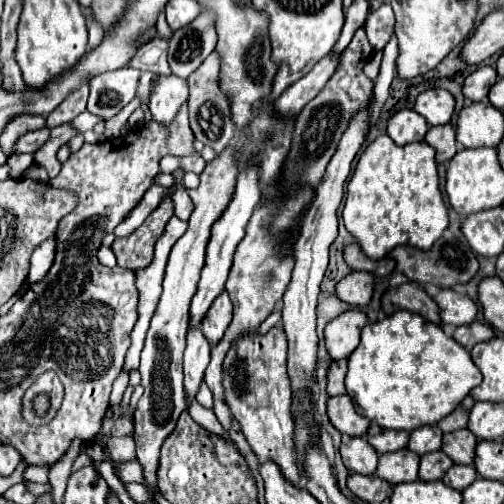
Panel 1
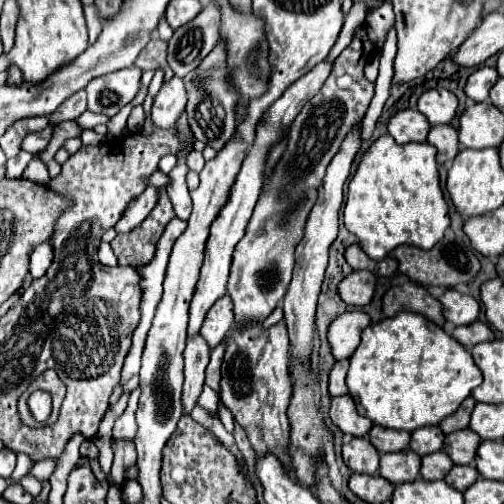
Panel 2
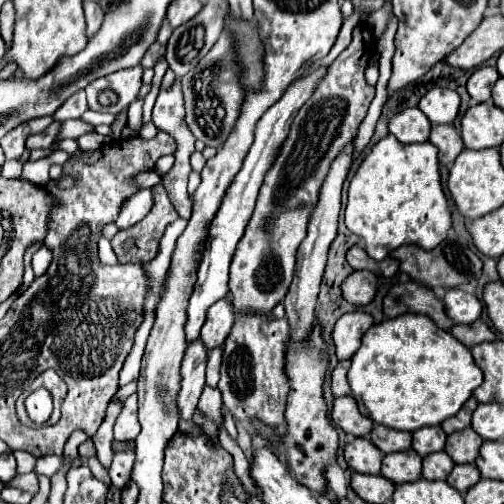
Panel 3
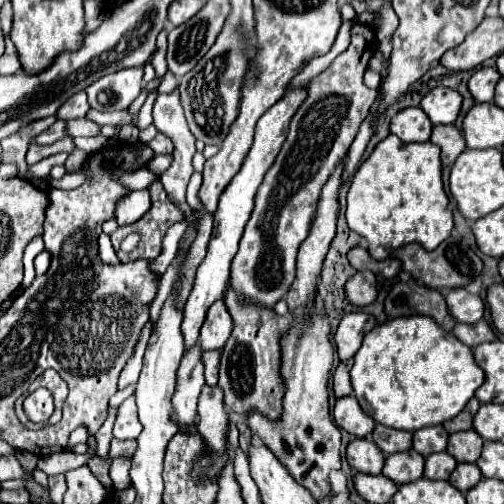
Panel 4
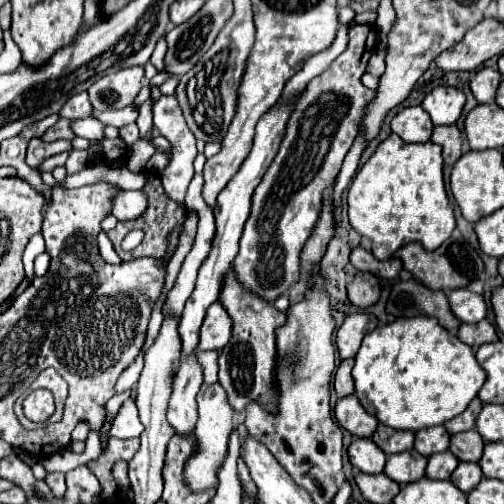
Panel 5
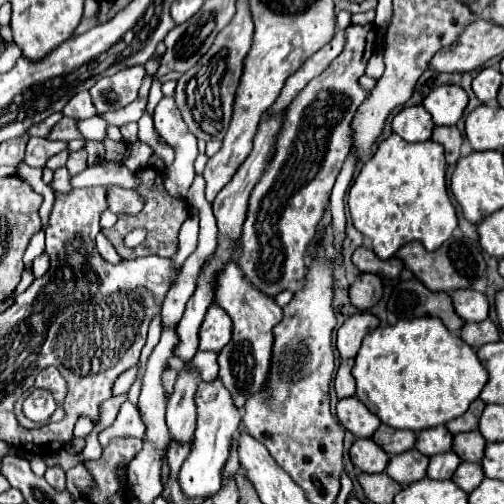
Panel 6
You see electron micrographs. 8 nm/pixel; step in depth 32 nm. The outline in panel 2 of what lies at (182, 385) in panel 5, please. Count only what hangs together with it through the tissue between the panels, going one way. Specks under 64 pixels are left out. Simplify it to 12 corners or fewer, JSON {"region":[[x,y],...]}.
{"region":[[200,334],[184,350],[184,414],[198,402],[210,346]]}

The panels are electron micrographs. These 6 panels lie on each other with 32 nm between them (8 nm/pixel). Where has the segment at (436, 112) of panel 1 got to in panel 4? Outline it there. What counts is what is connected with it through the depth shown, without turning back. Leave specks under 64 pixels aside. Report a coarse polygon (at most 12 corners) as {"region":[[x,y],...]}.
{"region":[[432,88],[420,102],[432,124],[452,124],[462,96]]}

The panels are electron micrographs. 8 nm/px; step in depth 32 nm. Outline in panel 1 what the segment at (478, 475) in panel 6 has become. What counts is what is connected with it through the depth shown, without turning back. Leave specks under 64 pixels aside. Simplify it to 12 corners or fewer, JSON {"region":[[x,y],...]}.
{"region":[[454,464],[442,482],[458,492],[476,480],[472,466]]}

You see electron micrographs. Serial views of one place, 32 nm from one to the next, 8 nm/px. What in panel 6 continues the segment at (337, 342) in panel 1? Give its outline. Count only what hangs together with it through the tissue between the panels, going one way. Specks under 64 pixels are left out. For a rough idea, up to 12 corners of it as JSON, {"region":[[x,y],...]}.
{"region":[[370,312],[346,318],[336,340],[340,358],[354,358],[362,338],[376,330]]}

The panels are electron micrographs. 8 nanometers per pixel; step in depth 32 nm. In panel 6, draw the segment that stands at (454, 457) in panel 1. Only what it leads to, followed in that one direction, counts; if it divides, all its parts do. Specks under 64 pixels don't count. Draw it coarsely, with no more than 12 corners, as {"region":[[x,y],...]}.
{"region":[[478,430],[456,434],[452,452],[464,462],[480,462],[486,440]]}

